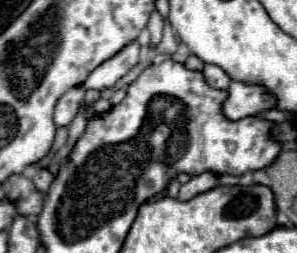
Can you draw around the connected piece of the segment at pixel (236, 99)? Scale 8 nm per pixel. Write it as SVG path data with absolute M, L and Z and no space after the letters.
M232 82L228 88L228 98L222 104L222 114L228 120L240 120L246 116L254 116L258 112L272 110L274 106L276 106L276 100L272 100L272 96L264 96L260 88Z

